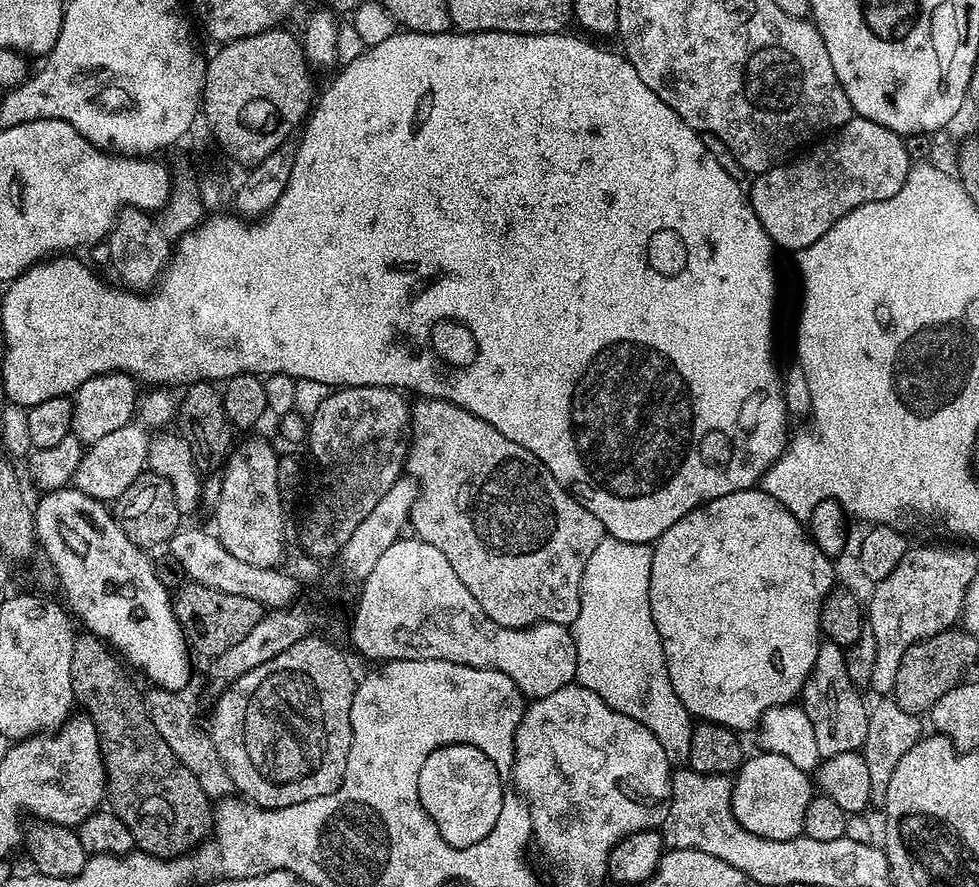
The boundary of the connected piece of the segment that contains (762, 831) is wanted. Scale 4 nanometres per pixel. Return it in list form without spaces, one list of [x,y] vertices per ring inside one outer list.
[[[757,751],[755,755],[749,755],[734,773],[732,814],[750,834],[758,834],[767,840],[793,840],[795,836],[803,833],[806,806],[810,806],[814,795],[813,781],[809,773],[798,770],[798,766],[793,766],[787,758],[782,758],[782,754]]]

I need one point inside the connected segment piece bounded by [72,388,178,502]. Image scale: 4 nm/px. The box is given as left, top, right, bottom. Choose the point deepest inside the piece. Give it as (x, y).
(108, 468)

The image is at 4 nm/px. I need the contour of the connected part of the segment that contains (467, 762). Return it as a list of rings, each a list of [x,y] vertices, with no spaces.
[[[469,744],[439,747],[419,768],[419,801],[451,848],[468,849],[489,836],[503,812],[506,790],[501,780],[502,774],[477,747]]]

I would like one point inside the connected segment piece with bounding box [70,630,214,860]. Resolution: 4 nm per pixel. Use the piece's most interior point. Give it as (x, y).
(152, 792)

